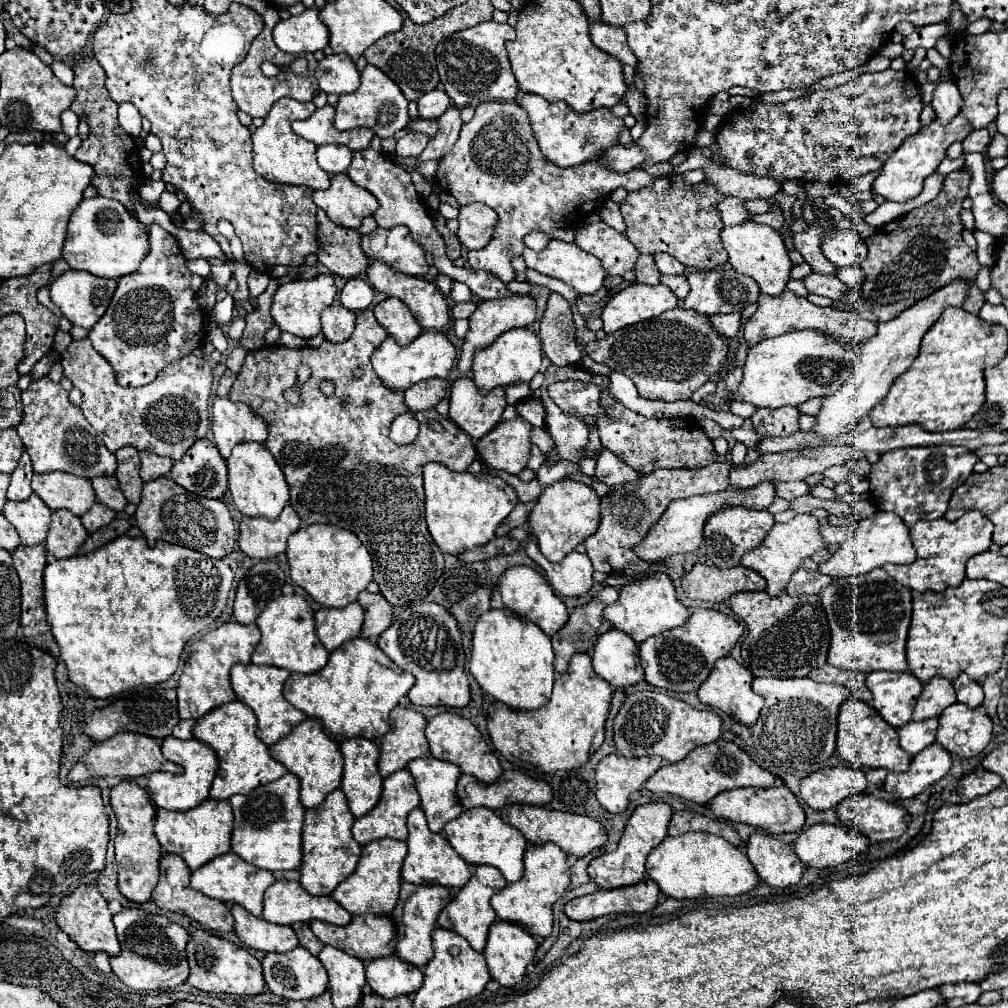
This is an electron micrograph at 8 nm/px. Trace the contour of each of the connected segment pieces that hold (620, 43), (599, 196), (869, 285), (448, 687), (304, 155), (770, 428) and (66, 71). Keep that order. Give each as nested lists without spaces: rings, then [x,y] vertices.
[[[590,20],[590,36],[592,36],[592,42],[612,54],[614,58],[618,58],[622,64],[630,64],[630,66],[636,66],[636,56],[630,52],[628,44],[626,44],[626,32],[622,28],[616,28],[616,26],[608,26],[604,22],[596,22],[596,20]]]
[[[514,100],[484,102],[476,106],[474,118],[462,124],[454,148],[440,158],[434,178],[444,192],[450,192],[458,200],[460,206],[482,202],[498,212],[492,240],[484,248],[468,252],[466,260],[470,268],[476,272],[492,272],[508,284],[516,276],[512,258],[522,256],[526,234],[532,230],[550,234],[556,228],[576,226],[588,216],[588,212],[598,210],[618,186],[624,186],[630,192],[644,188],[652,180],[650,174],[638,168],[626,174],[616,172],[604,164],[602,156],[604,152],[596,160],[582,162],[574,168],[560,168],[544,158],[526,110]]]
[[[968,170],[950,172],[936,200],[882,226],[874,236],[866,240],[868,258],[862,262],[866,278],[862,292],[878,322],[896,318],[900,312],[910,308],[910,304],[934,294],[954,280],[964,280],[970,284],[964,300],[964,310],[978,316],[984,304],[984,294],[976,286],[980,262],[976,258],[976,252],[962,240],[964,226],[958,214],[958,210],[962,208],[962,200],[968,196],[968,184]]]
[[[432,602],[404,608],[404,612],[392,622],[392,626],[380,634],[378,648],[396,666],[414,674],[416,686],[408,692],[408,698],[414,706],[464,708],[470,702],[470,686],[462,670],[464,648],[460,630],[454,616],[450,616],[446,608]]]
[[[282,98],[274,104],[274,108],[264,118],[264,124],[252,134],[252,142],[254,142],[252,156],[254,156],[254,170],[258,176],[270,182],[308,186],[312,190],[326,190],[330,186],[330,174],[324,172],[316,162],[318,148],[308,140],[302,140],[290,128],[294,120],[306,120],[314,110],[316,106],[312,102],[298,102],[292,98]]]
[[[758,408],[750,420],[754,430],[762,438],[770,438],[770,436],[790,436],[798,432],[798,416],[800,416],[798,408],[778,408],[778,410]]]
[[[52,60],[52,72],[54,72],[54,76],[60,80],[60,82],[64,82],[66,86],[72,86],[72,80],[74,80],[74,72],[72,72],[72,68],[66,64],[66,62],[60,62],[60,60]]]

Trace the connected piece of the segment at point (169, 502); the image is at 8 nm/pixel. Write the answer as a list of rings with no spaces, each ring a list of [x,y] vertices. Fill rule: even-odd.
[[[168,476],[144,484],[142,500],[136,510],[136,524],[146,536],[148,544],[154,544],[156,540],[166,540],[170,544],[202,552],[204,556],[210,558],[224,558],[226,554],[232,552],[236,544],[234,522],[224,502],[190,494]]]

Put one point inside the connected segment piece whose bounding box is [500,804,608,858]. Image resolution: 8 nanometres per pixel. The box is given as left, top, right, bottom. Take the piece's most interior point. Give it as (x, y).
(578, 835)

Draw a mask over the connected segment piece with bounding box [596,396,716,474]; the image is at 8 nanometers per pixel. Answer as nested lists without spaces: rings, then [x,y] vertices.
[[[610,396],[605,411],[607,417],[596,421],[601,444],[640,474],[658,468],[700,468],[716,462],[712,440],[692,418],[644,418]]]

